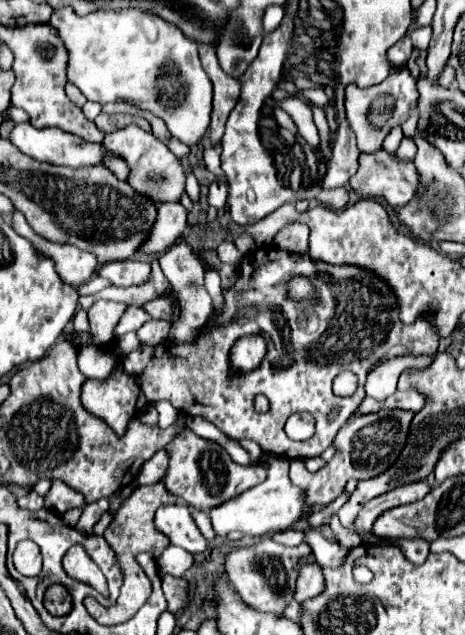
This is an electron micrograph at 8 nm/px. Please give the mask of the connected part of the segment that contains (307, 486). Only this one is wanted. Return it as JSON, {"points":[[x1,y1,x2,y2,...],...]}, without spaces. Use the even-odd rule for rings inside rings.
{"points":[[380,410,374,414,352,416,336,434,336,440,332,442,332,446,336,448,336,454,324,468,312,474,304,468,302,460,292,462,290,466,292,484,296,484,298,488,304,488,304,494,308,496,308,506,332,504,338,496,346,492,346,482,350,478,356,478,356,480,374,478,398,460,408,440,408,428,410,428,412,416,414,412,408,412,408,410]]}

